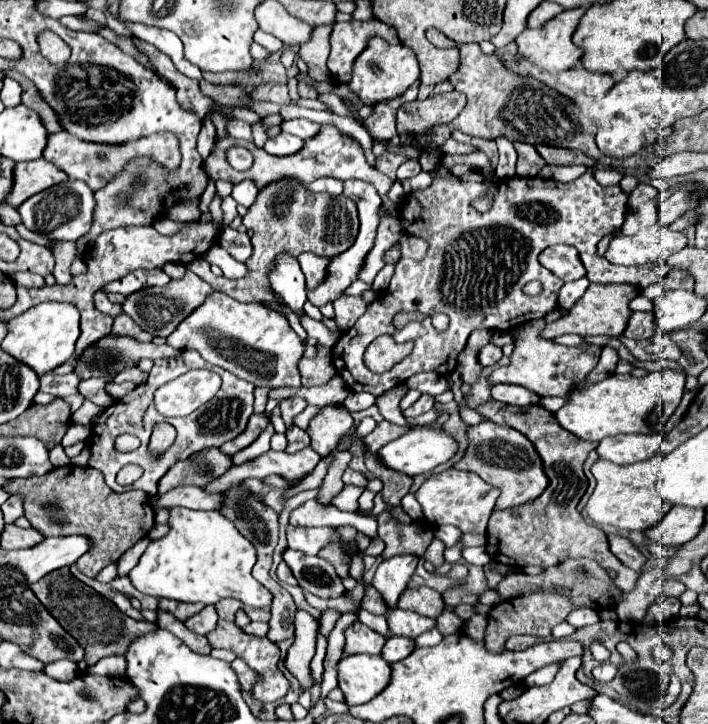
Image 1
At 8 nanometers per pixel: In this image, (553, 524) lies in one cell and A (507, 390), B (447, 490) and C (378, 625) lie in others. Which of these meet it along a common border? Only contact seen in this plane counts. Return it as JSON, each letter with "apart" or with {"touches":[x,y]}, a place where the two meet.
{"A":{"touches":[514,404]},"B":{"touches":[488,521]},"C":"apart"}

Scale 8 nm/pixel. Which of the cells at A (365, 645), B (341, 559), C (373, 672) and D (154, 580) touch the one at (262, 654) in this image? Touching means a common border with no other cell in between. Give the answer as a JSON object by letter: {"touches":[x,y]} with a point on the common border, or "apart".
{"A":"apart","B":"apart","C":"apart","D":{"touches":[232,598]}}

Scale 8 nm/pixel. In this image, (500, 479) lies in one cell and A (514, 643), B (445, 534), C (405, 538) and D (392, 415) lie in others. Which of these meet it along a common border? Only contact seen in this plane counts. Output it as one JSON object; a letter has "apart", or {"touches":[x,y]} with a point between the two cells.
{"A":"apart","B":"apart","C":"apart","D":"apart"}

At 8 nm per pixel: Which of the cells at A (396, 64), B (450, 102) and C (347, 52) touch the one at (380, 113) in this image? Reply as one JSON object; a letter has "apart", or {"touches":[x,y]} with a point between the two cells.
{"A":{"touches":[396,97]},"B":{"touches":[396,113]},"C":"apart"}

